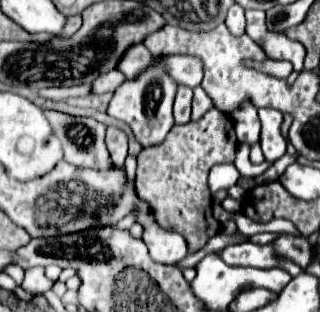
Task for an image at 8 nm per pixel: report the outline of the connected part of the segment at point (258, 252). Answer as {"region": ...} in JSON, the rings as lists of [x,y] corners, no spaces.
{"region":[[[250,241],[238,243],[234,247],[226,247],[222,253],[222,259],[228,265],[248,265],[248,267],[258,267],[258,269],[270,269],[270,267],[282,267],[286,269],[292,277],[300,275],[302,269],[296,263],[290,261],[278,261],[274,257],[274,251],[268,245],[254,245]]]}

